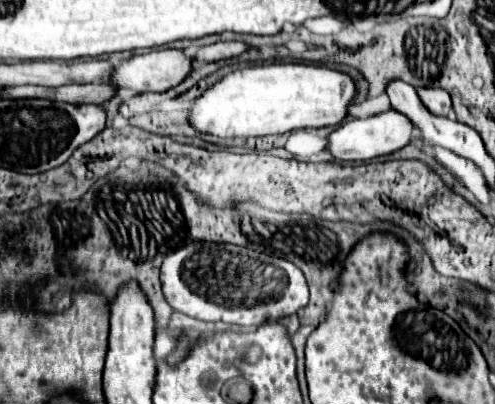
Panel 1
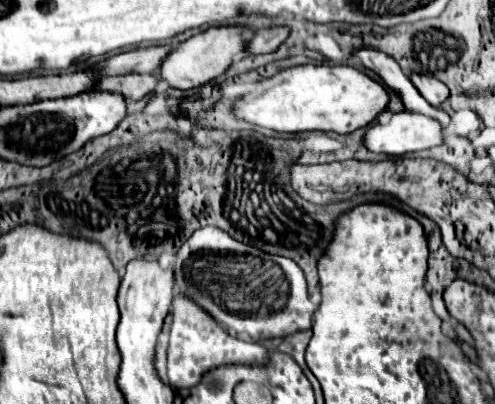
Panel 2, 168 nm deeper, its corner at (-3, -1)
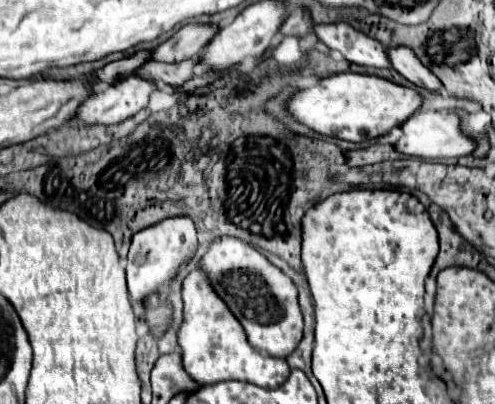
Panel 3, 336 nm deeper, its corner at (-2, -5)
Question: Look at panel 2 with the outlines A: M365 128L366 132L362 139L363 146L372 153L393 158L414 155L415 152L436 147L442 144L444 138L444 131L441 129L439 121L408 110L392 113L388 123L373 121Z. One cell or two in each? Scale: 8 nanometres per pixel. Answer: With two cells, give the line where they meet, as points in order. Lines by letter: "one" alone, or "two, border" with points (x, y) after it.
A: one

